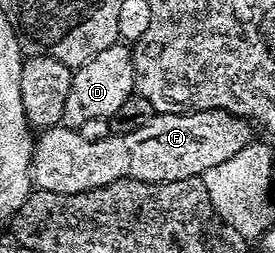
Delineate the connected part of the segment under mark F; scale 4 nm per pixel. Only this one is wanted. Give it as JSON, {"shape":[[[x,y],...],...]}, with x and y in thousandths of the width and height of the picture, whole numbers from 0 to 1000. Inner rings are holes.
{"shape":[[[735,431],[665,447],[571,447],[502,518],[429,526],[353,561],[305,549],[287,518],[244,502],[156,514],[127,545],[116,581],[116,719],[131,747],[200,763],[295,763],[356,739],[385,739],[444,708],[491,715],[658,715],[680,700],[724,700],[764,660],[793,660],[818,628],[865,613],[880,581],[916,569],[920,498],[884,462],[855,462],[815,431]]]}

